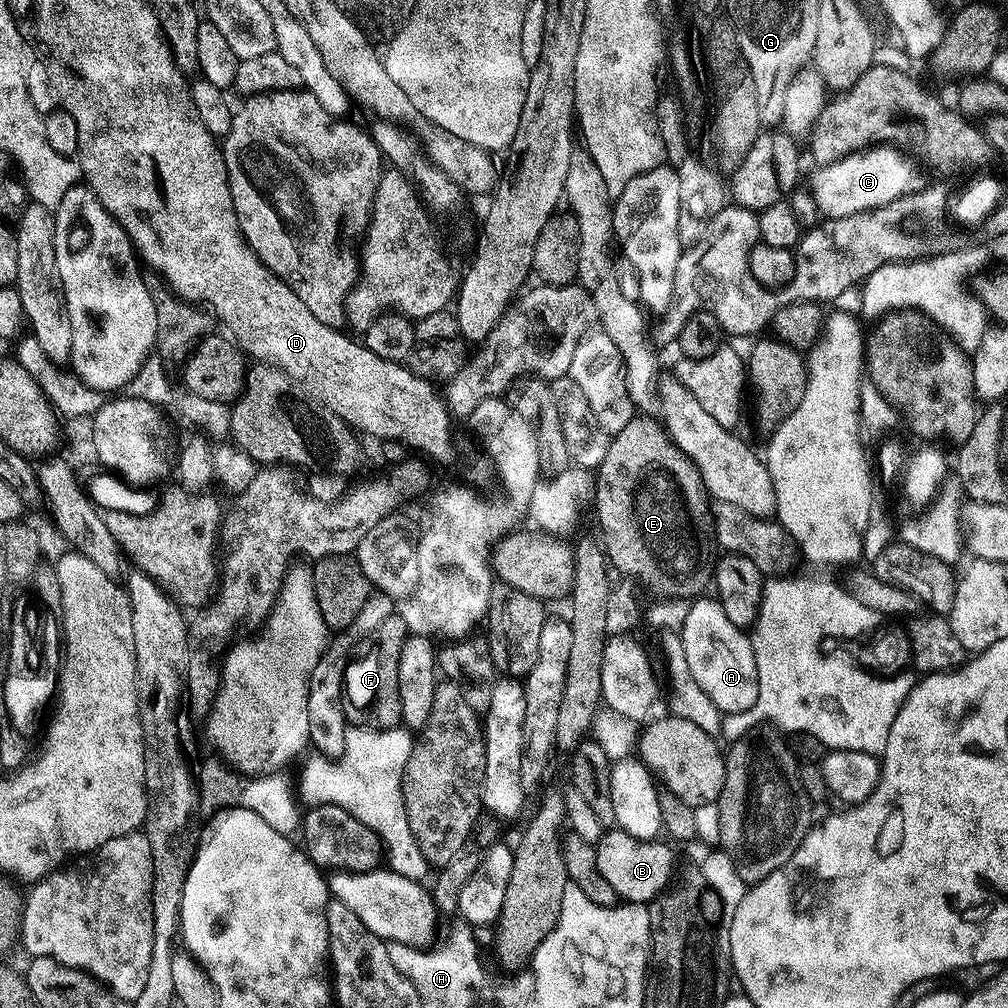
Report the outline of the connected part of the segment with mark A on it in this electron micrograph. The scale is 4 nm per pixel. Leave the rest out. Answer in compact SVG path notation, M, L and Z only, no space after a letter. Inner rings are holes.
M690 616L685 618L684 625L680 624L678 629L694 681L709 695L714 706L724 714L750 710L758 698L758 670L749 633L743 629L733 629L732 642L712 644L711 628L694 622Z

